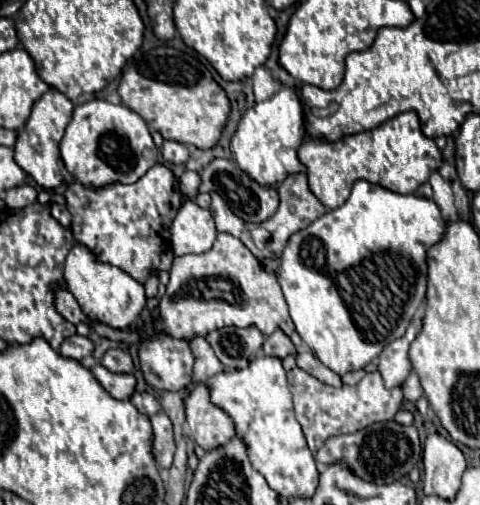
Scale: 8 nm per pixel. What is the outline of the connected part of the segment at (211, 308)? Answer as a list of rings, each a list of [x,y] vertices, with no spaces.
[[[218,234],[214,246],[204,254],[188,254],[174,258],[172,268],[166,292],[162,294],[158,304],[158,314],[154,314],[152,320],[142,328],[114,330],[110,326],[102,326],[100,322],[90,322],[68,290],[56,290],[56,310],[72,324],[84,322],[98,336],[126,344],[140,342],[140,338],[152,338],[158,332],[190,342],[192,338],[206,336],[212,330],[220,330],[226,326],[246,328],[252,324],[258,326],[264,336],[272,334],[276,328],[284,330],[288,336],[294,332],[294,324],[290,320],[288,306],[276,280],[276,274],[268,274],[262,264],[252,256],[252,252],[232,234]]]

